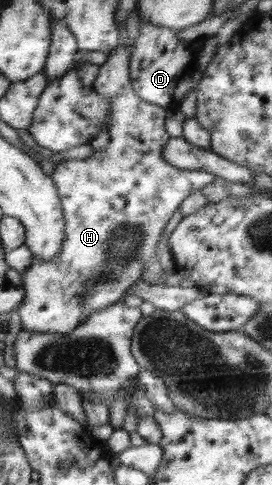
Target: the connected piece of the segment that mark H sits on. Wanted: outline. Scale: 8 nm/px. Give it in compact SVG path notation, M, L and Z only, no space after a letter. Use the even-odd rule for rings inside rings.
M125 26L117 27L117 30L120 30L118 45L108 52L108 59L99 66L98 76L92 83L96 92L110 102L107 121L110 141L105 148L94 149L87 158L58 163L49 176L60 197L66 225L58 255L54 255L52 259L32 256L30 267L22 273L25 295L18 307L18 314L23 329L29 333L69 334L88 314L122 302L122 296L142 280L144 268L148 265L155 266L158 240L180 203L216 178L206 170L180 169L162 158L162 148L170 138L165 129L166 110L142 100L134 92L130 80L130 57L126 51L128 34Z

